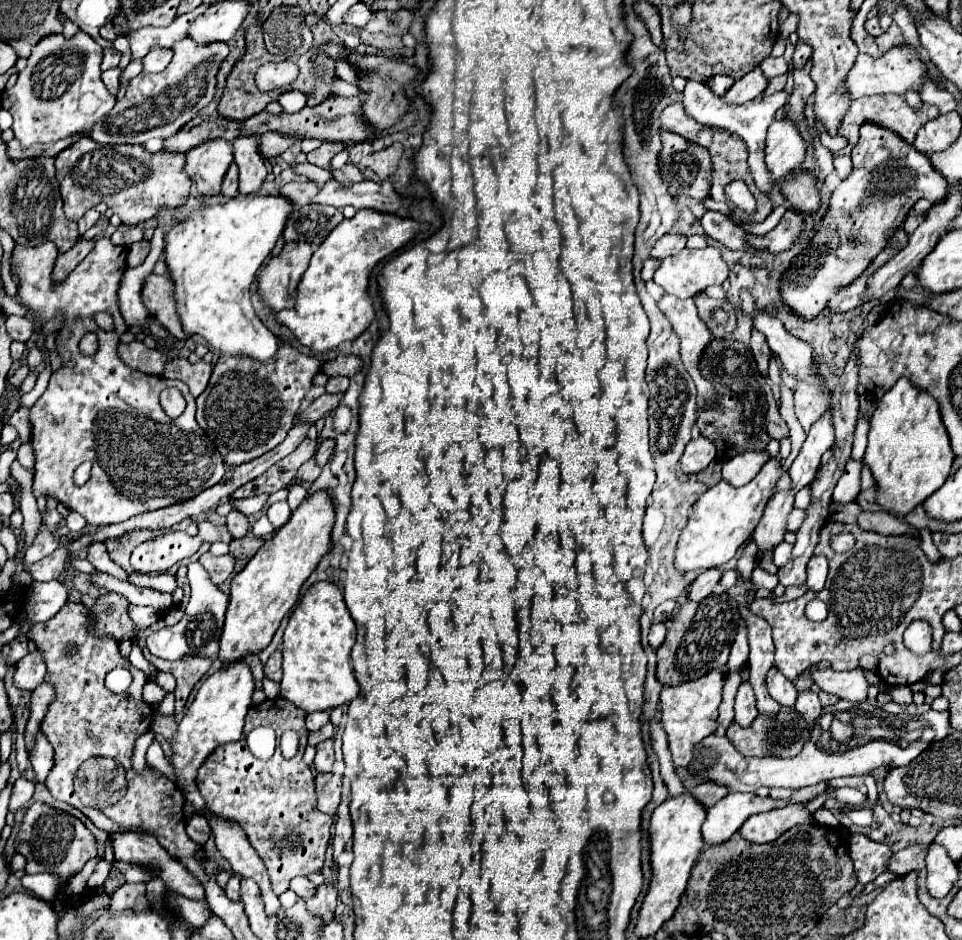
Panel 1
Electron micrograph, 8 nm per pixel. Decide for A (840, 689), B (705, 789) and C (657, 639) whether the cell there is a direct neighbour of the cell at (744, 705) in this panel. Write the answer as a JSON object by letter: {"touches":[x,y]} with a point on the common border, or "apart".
{"A":"apart","B":"apart","C":"apart"}

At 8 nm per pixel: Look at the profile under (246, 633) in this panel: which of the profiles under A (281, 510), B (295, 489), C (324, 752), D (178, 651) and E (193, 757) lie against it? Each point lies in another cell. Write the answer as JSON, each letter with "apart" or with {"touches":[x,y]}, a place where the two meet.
{"A":{"touches":[287,521]},"B":{"touches":[300,502]},"C":"apart","D":{"touches":[222,626]},"E":{"touches":[233,661]}}

